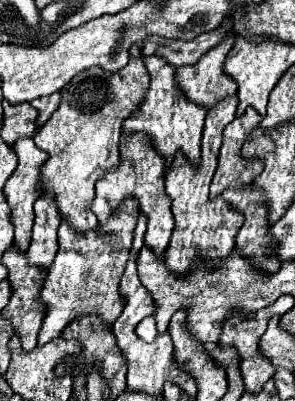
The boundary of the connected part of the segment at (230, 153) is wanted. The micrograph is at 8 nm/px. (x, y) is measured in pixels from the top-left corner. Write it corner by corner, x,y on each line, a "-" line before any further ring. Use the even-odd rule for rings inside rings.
248,107
241,117
227,125
219,151
219,165
211,183
211,197
221,195
229,187
243,187
263,171
263,165
259,165
259,161
245,161
241,155
243,141
259,123
261,115

